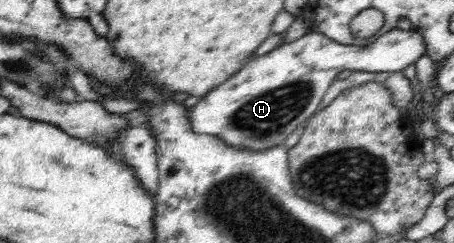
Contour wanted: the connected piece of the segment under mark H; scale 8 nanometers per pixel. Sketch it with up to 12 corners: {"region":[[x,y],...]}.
{"region":[[416,29],[366,46],[312,31],[255,55],[187,109],[192,133],[262,153],[336,74],[401,71]]}

